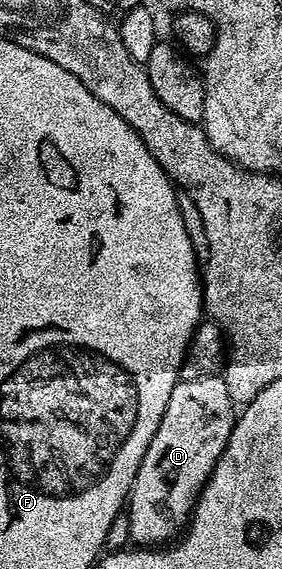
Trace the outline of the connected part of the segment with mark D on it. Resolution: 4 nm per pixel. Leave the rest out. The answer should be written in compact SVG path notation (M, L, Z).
M219 373L177 382L174 392L170 392L166 412L162 412L158 432L154 432L154 440L150 440L146 456L142 456L132 491L128 493L126 513L130 520L130 539L137 547L156 548L171 543L187 527L196 499L218 464L237 417L237 407L230 400L230 392L226 392L226 384Z

